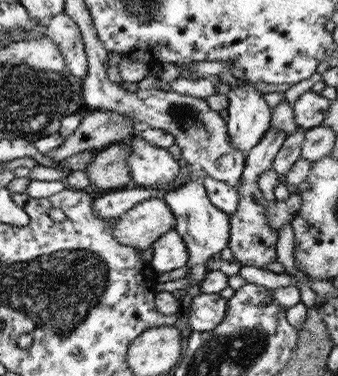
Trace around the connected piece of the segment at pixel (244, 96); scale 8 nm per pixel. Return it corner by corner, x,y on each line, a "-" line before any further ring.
239,81
231,88
226,93
227,132
232,138
231,144
247,155
270,129
272,110
264,100
264,95
254,89
254,84

